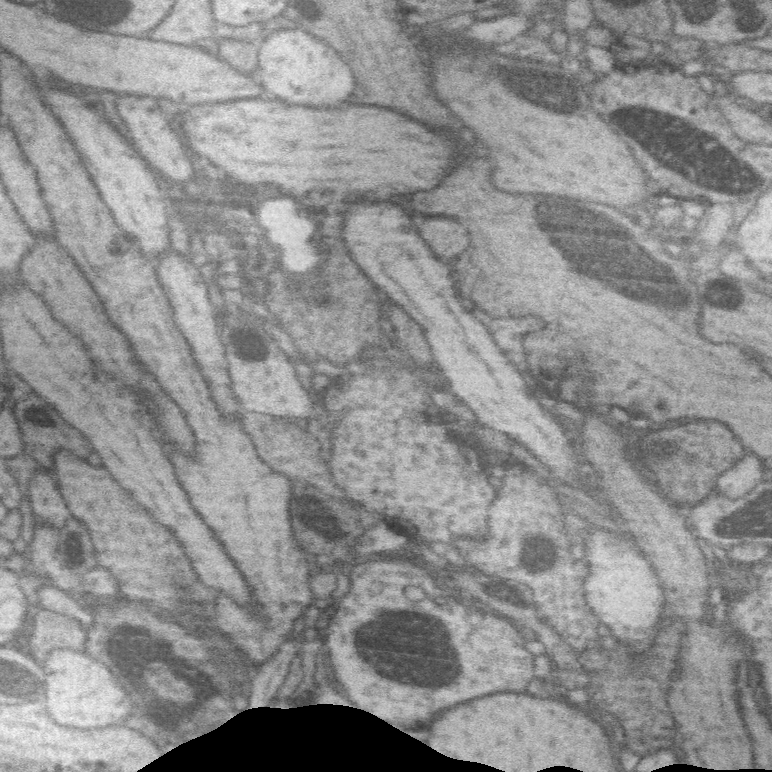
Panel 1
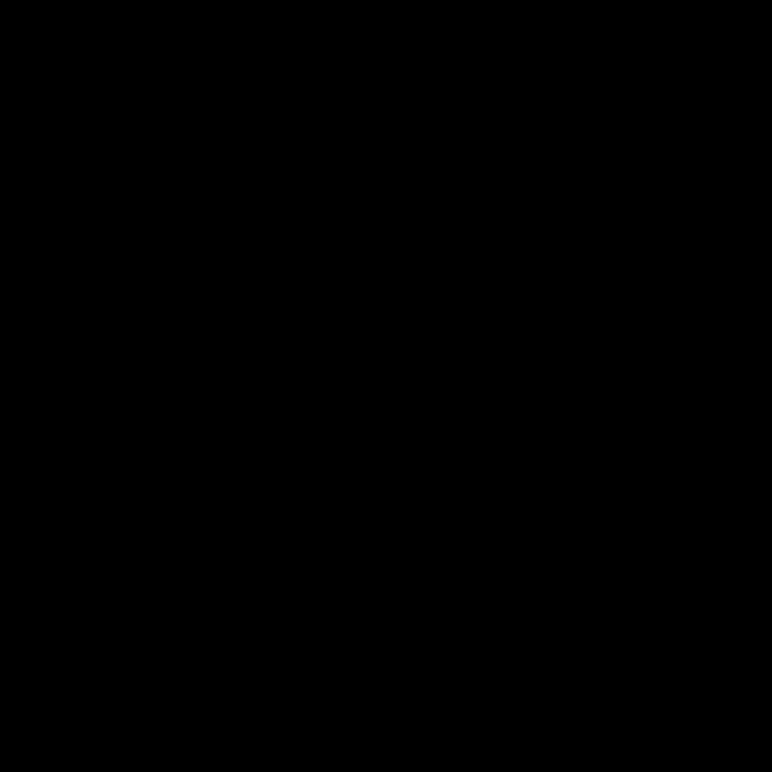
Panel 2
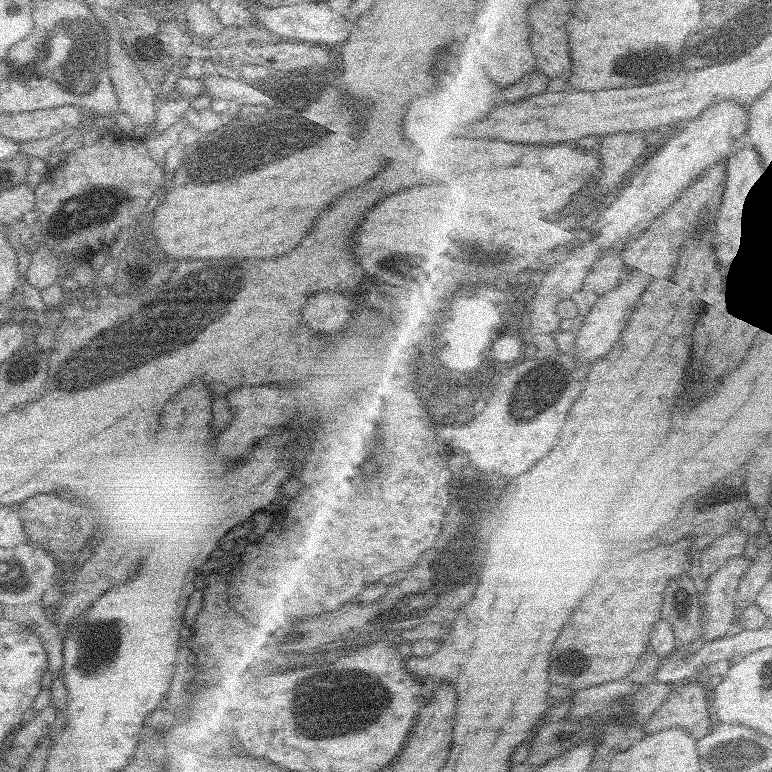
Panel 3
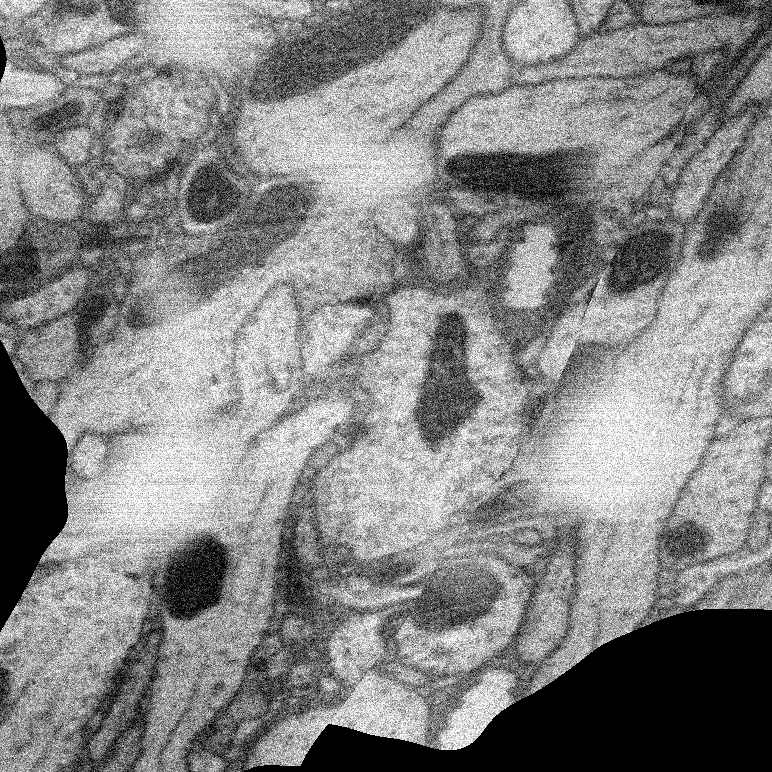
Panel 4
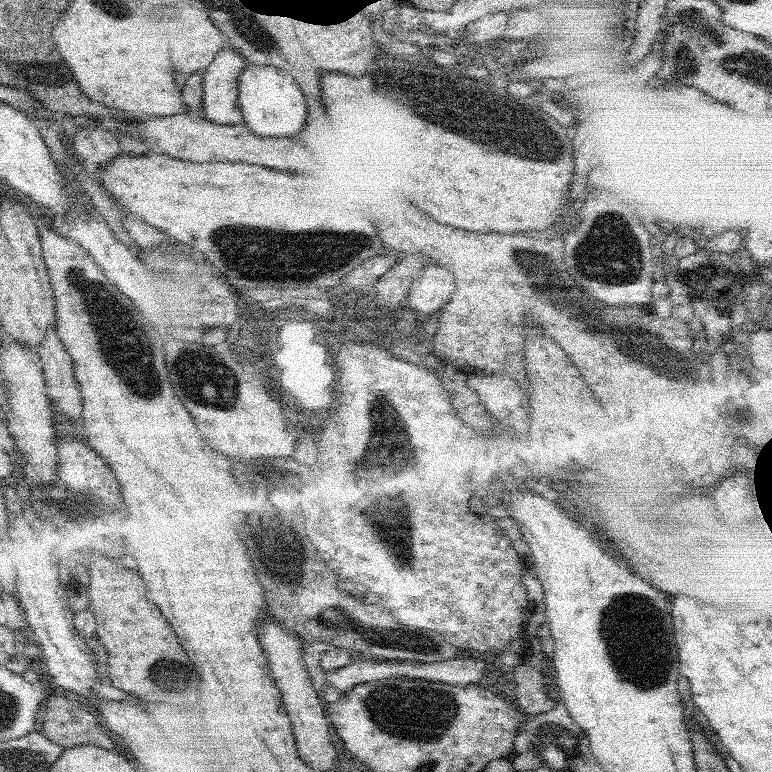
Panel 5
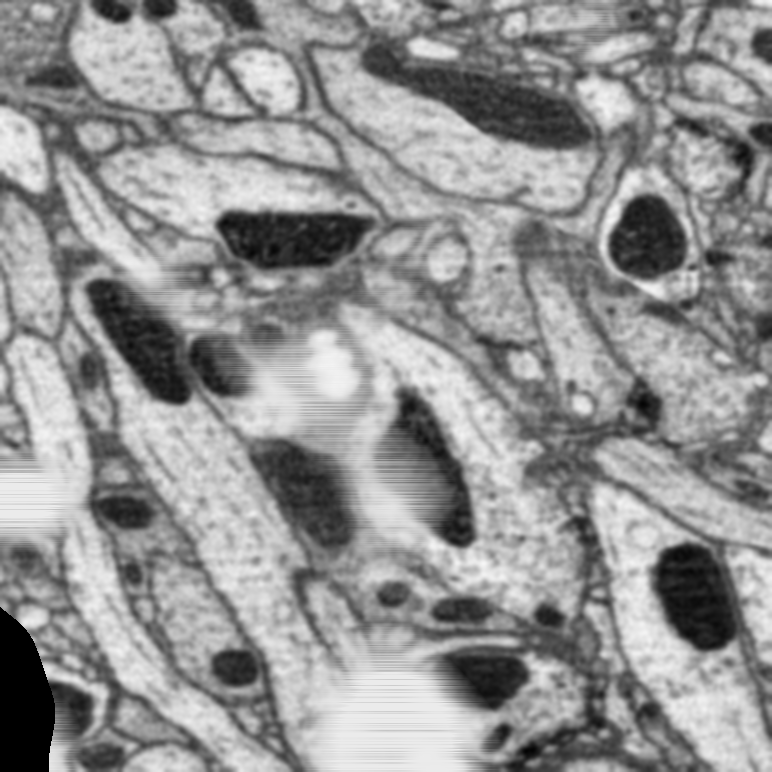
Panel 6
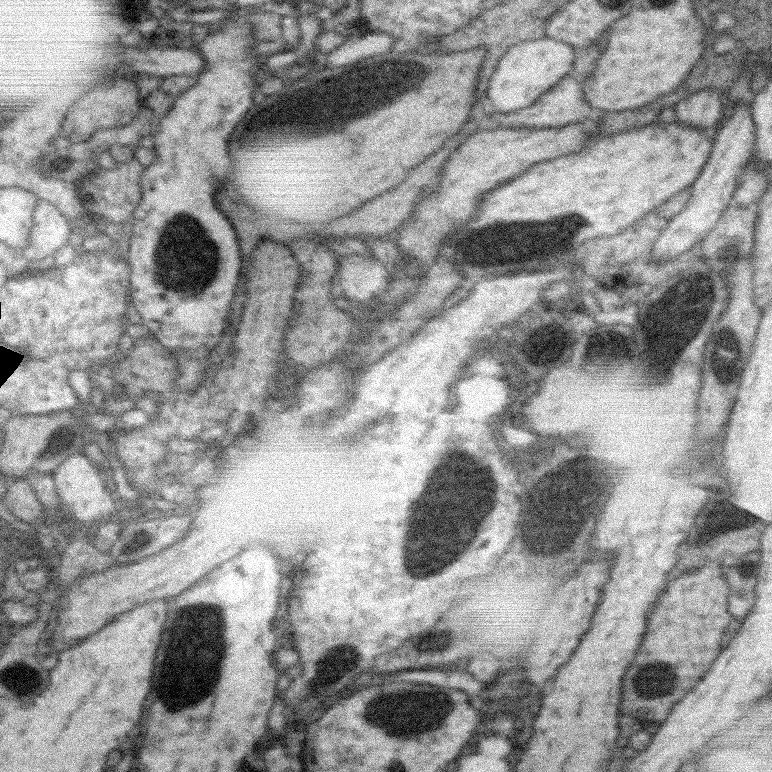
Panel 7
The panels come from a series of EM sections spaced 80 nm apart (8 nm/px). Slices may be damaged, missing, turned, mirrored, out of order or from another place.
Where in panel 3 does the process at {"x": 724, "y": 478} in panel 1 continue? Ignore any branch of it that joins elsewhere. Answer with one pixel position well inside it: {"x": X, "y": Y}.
{"x": 4, "y": 527}

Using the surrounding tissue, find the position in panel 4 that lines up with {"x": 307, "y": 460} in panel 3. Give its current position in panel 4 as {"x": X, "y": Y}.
{"x": 390, "y": 374}

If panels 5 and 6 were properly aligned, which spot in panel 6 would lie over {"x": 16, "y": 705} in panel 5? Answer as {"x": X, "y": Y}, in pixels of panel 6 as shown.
{"x": 80, "y": 706}

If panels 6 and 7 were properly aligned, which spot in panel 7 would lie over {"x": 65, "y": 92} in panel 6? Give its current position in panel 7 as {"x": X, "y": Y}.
{"x": 721, "y": 78}

